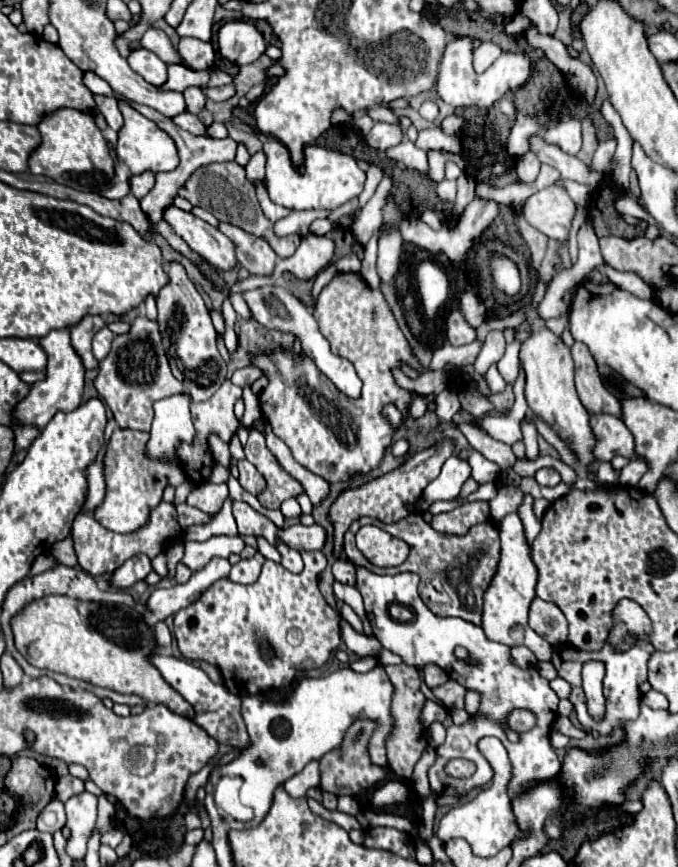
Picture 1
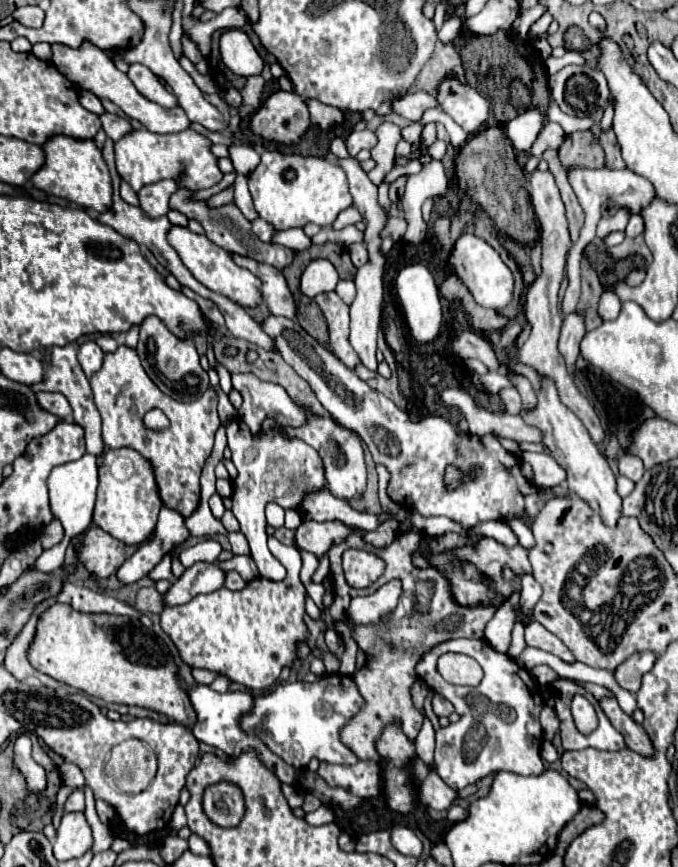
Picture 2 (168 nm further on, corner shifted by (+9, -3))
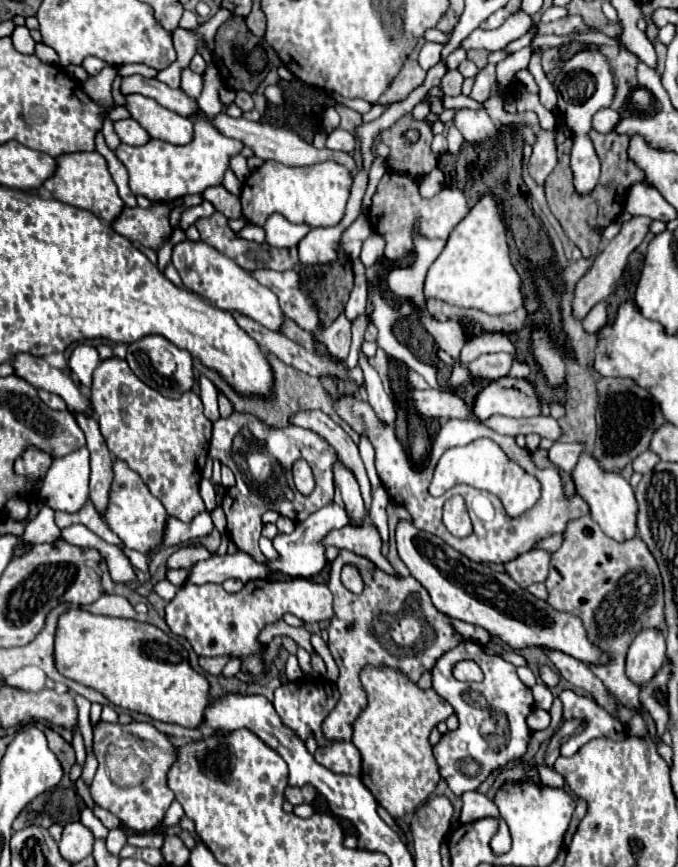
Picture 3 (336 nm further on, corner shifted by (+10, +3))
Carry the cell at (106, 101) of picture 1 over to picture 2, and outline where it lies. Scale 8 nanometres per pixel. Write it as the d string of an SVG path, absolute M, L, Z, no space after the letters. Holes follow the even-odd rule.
M105 112L105 114L99 116L99 118L101 118L101 124L103 124L105 134L107 134L113 142L117 142L117 140L121 140L125 134L133 132L133 126L131 126L131 122L129 122L127 118L121 118L121 116L115 116L115 114L109 114L109 112Z

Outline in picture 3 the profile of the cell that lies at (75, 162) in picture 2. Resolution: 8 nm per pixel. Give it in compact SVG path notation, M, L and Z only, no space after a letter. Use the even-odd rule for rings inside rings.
M94 150L94 152L70 152L70 154L60 154L56 158L58 166L56 172L42 184L56 200L90 210L98 218L112 222L120 210L124 208L124 202L118 196L116 184L108 172L106 160Z

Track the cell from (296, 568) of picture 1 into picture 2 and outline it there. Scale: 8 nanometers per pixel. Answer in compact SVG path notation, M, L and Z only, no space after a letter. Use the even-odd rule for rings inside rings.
M235 418L229 424L225 424L225 434L227 434L227 448L231 450L231 460L239 472L237 480L233 482L231 512L239 520L241 532L249 542L251 558L259 568L259 576L279 582L285 578L285 568L267 548L265 506L269 502L277 502L285 510L289 508L297 510L305 494L325 490L327 482L323 472L323 460L315 448L311 448L299 438L289 438L281 428L279 432L273 428L269 432L261 430L259 434L251 434L249 426L245 426L241 418Z

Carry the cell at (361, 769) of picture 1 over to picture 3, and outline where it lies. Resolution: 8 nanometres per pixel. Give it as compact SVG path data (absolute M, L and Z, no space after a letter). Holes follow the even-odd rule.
M332 742L328 748L318 748L314 758L336 774L362 776L362 756L352 742Z

